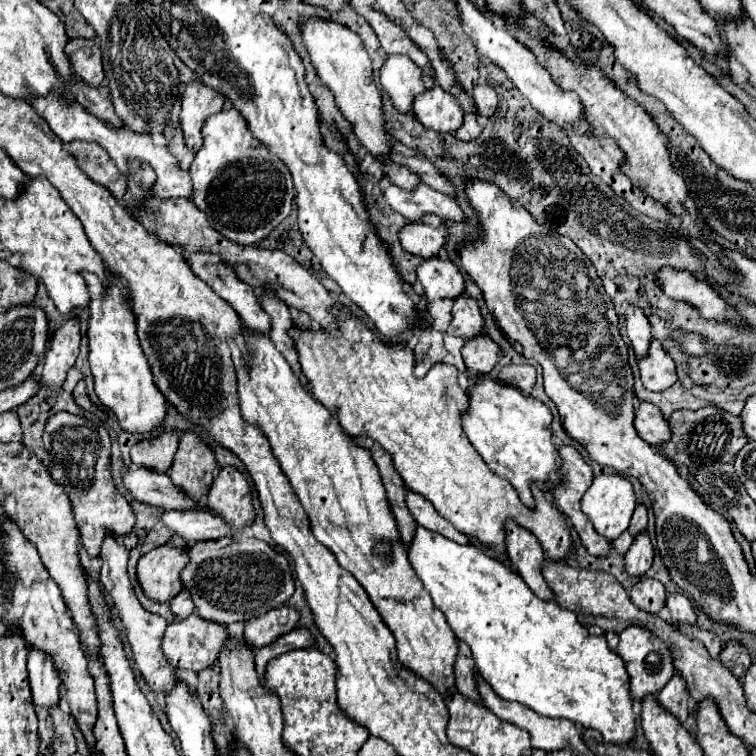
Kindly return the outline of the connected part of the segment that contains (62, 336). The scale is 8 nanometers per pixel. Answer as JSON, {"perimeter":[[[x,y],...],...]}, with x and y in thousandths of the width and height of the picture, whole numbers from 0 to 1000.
{"perimeter":[[[94,421],[83,431],[73,437],[65,452],[65,463],[60,468],[60,487],[54,495],[54,511],[78,513],[86,505],[89,489],[99,481],[104,468],[104,423]]]}

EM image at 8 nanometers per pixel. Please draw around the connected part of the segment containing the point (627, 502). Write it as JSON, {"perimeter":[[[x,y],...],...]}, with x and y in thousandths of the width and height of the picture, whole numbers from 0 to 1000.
{"perimeter":[[[819,627],[790,630],[769,661],[771,677],[803,714],[813,714],[832,698],[840,667],[835,638]]]}

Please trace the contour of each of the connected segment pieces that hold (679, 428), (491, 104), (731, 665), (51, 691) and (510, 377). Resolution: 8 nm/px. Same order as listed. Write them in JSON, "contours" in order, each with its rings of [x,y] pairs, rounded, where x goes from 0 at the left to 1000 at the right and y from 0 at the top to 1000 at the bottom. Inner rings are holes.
{"contours":[[[[935,537],[925,542],[896,542],[885,553],[888,563],[888,582],[874,590],[874,601],[882,603],[890,614],[896,614],[898,622],[914,619],[919,622],[919,614],[935,614],[935,608],[956,608],[970,611],[975,598],[991,585],[991,579],[983,571],[983,558],[978,550],[962,548],[959,542],[948,537]]],[[[628,114],[623,119],[626,124],[626,132],[628,132],[628,140],[631,140],[631,151],[639,153],[639,156],[647,156],[655,151],[657,146],[657,124],[649,114]]],[[[975,847],[962,849],[962,852],[956,854],[951,870],[956,873],[956,878],[959,878],[975,897],[983,897],[985,889],[988,889],[988,884],[993,881],[993,868],[991,868],[988,857],[985,857],[980,849],[975,849]]],[[[38,860],[36,886],[38,886],[44,931],[54,934],[54,937],[78,934],[78,894],[75,894],[67,873],[62,873],[62,868],[57,868],[57,862]]],[[[689,481],[689,484],[665,484],[657,495],[657,503],[679,511],[684,516],[689,516],[692,521],[700,521],[705,508],[708,508],[708,487],[700,481]]]]}

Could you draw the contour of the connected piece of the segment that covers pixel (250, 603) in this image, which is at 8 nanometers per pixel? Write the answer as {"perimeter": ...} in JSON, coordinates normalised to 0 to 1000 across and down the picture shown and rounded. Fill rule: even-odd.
{"perimeter":[[[321,704],[306,706],[295,714],[279,714],[279,717],[263,717],[250,725],[250,746],[242,754],[242,775],[253,780],[255,796],[266,815],[271,820],[287,823],[287,825],[308,825],[308,823],[327,823],[337,815],[345,815],[348,810],[356,810],[361,804],[369,804],[377,799],[385,786],[390,783],[390,770],[388,759],[382,751],[382,743],[374,733],[364,730],[353,717],[329,712]]]}

